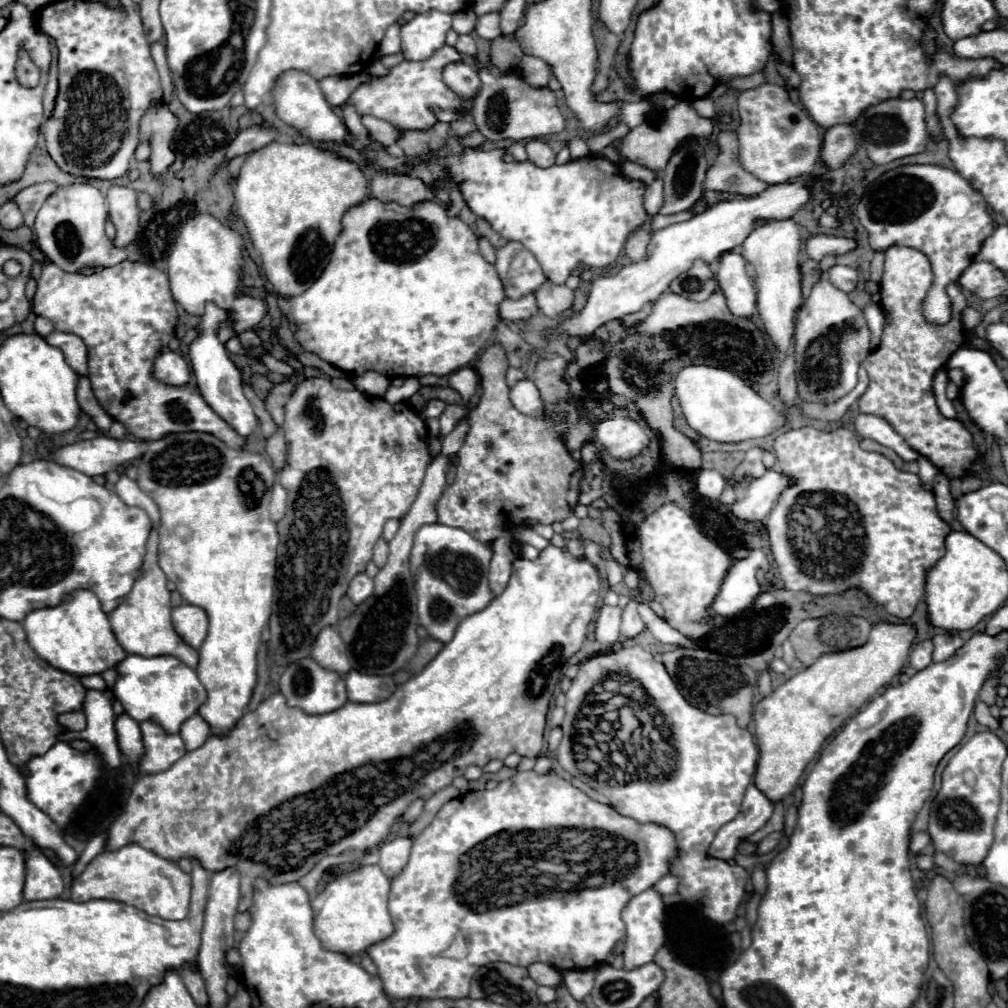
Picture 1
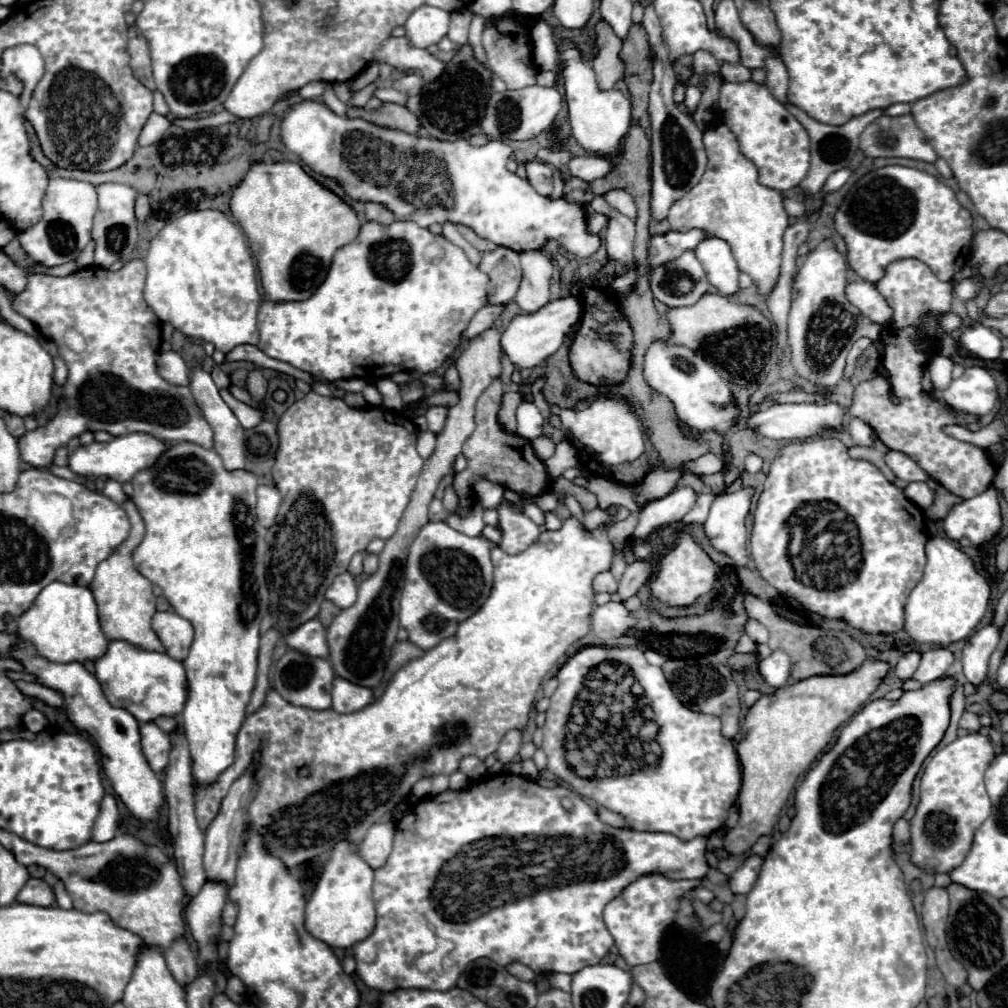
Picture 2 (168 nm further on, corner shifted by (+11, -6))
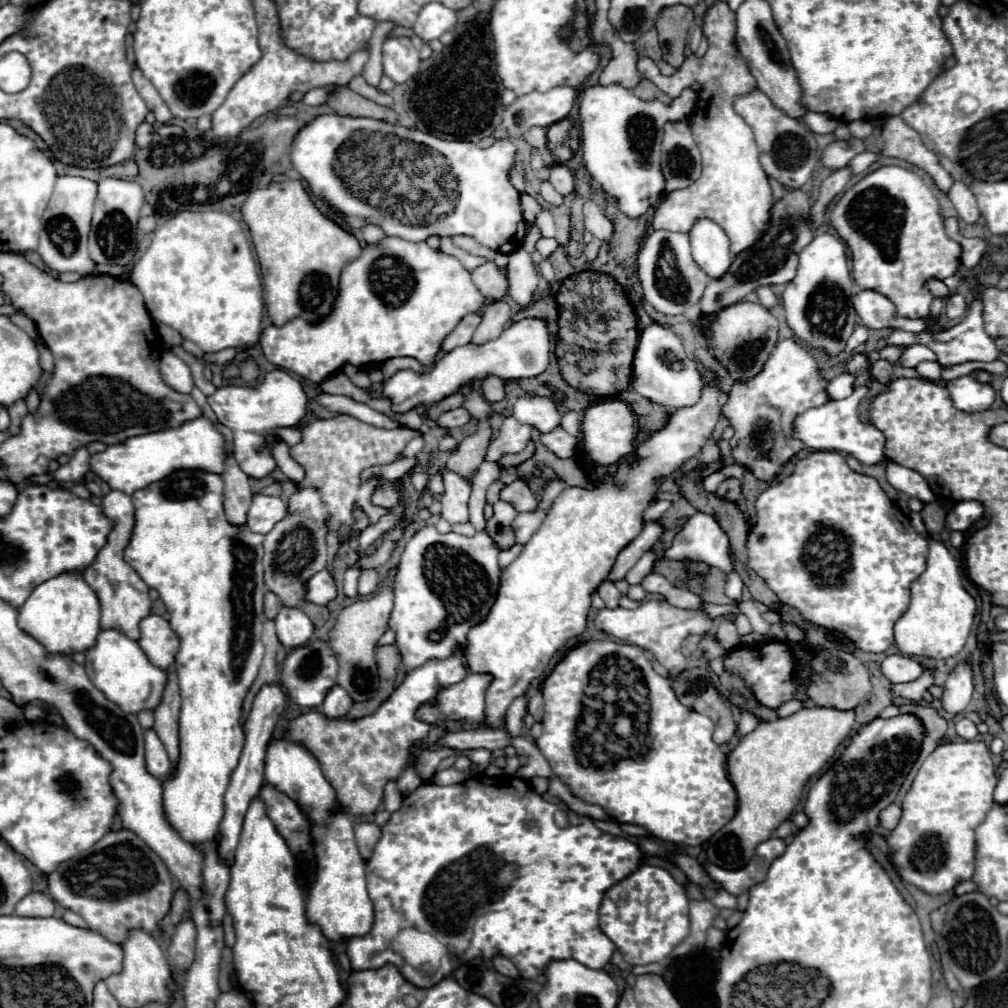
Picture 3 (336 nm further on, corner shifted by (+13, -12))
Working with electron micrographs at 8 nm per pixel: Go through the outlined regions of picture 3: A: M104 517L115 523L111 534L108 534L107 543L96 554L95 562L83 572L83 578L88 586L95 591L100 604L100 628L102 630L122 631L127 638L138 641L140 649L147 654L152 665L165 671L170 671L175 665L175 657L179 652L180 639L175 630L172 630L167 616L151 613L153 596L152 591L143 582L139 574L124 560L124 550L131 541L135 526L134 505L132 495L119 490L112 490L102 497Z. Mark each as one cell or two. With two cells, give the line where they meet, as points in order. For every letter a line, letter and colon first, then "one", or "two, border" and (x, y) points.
A: two, border (150, 613), (139, 623), (138, 641)

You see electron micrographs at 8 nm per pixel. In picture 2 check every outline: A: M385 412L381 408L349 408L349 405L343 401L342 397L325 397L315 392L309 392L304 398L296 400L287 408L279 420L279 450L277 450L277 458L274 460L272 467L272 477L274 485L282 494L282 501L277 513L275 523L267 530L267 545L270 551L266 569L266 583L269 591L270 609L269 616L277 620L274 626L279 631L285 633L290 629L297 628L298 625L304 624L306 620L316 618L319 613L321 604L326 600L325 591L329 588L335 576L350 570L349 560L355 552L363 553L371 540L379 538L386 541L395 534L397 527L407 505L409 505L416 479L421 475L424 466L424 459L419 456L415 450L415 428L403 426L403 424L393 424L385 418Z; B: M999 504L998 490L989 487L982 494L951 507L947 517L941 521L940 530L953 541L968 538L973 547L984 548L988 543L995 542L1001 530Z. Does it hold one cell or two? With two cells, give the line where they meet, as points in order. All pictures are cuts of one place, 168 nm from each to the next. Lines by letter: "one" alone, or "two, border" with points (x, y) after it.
A: one
B: one

